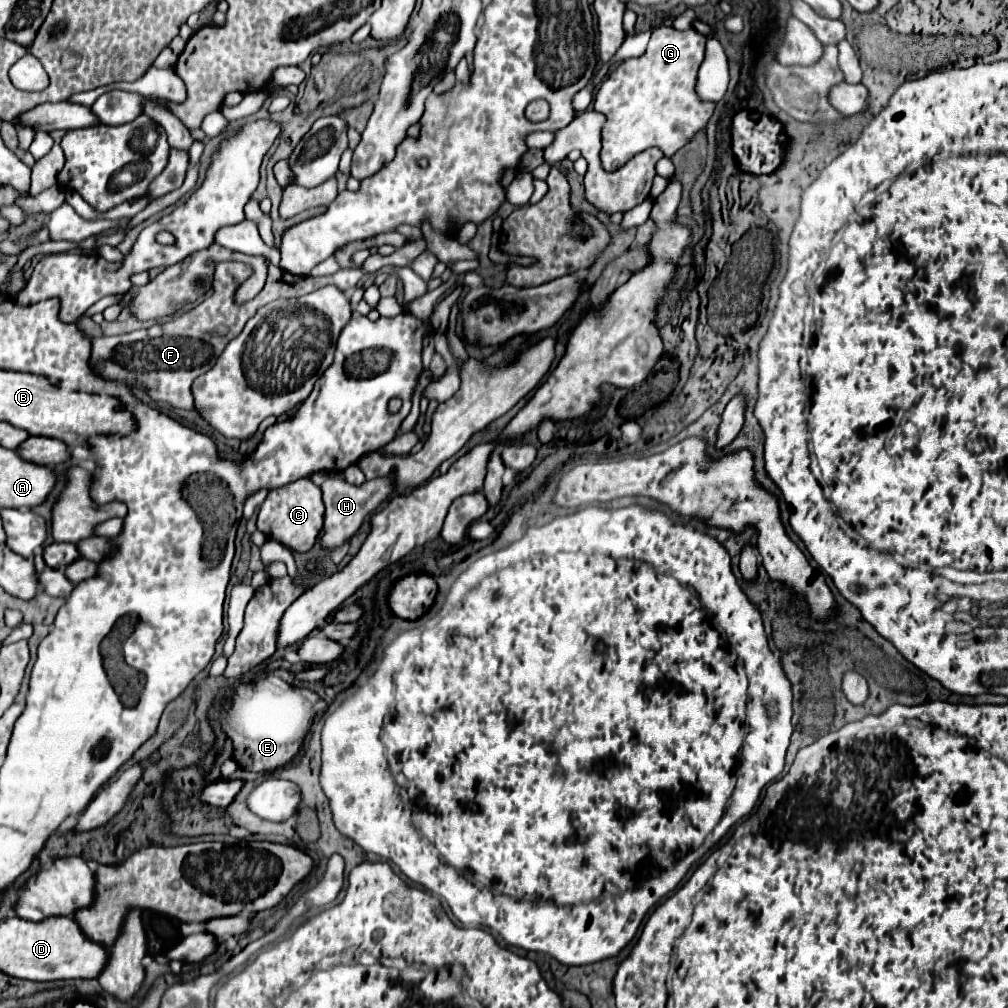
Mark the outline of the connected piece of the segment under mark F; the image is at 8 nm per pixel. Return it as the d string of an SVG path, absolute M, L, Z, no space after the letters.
M424 238L418 240L408 240L404 248L396 250L390 256L380 256L380 254L370 254L366 258L366 262L360 268L344 268L338 270L332 276L320 276L320 278L312 278L312 276L304 276L304 280L300 276L292 276L286 274L282 268L270 264L268 270L268 280L262 288L262 292L242 304L236 306L232 296L238 284L242 284L248 274L250 268L242 262L220 262L216 266L214 272L214 294L210 298L206 298L202 304L198 304L196 308L192 308L190 312L170 320L170 322L162 322L162 324L154 324L150 328L144 330L136 330L130 334L122 334L122 336L102 336L102 338L88 338L92 344L92 352L90 352L90 370L104 378L104 380L112 380L112 382L120 382L126 384L130 388L142 388L154 402L160 404L168 404L170 408L182 408L182 410L192 410L194 408L194 400L192 400L192 392L190 386L194 382L194 378L198 378L200 374L204 374L206 370L210 370L216 362L216 358L222 354L222 350L226 348L226 344L236 338L244 324L258 312L258 308L262 308L268 302L274 302L278 298L298 298L304 296L308 292L314 292L322 286L334 284L336 288L340 288L342 292L354 288L358 284L358 280L370 272L378 272L384 266L406 266L408 262L412 262L418 254L422 254L426 250L426 242Z

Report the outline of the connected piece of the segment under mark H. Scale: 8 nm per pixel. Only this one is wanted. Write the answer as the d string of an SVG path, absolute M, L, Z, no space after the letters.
M328 478L320 488L322 488L324 504L326 504L324 528L322 528L320 544L326 550L334 550L334 548L340 548L340 546L344 546L346 542L352 540L352 536L360 530L360 526L364 524L364 520L374 510L378 510L378 506L392 494L394 484L392 484L392 478L376 478L376 480L364 482L362 486L350 486L346 480Z

